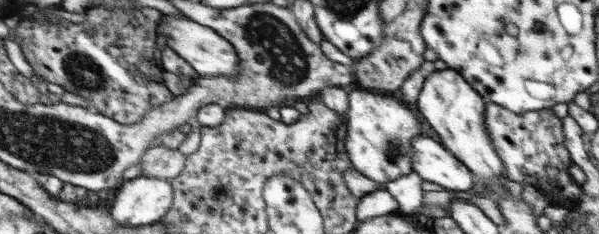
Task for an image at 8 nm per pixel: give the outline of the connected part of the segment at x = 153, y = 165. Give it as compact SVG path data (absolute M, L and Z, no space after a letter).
M152 146L141 160L143 176L173 180L183 174L187 166L188 154L176 148Z

